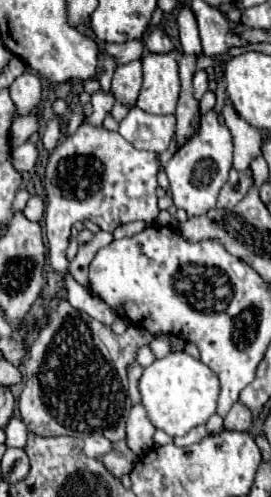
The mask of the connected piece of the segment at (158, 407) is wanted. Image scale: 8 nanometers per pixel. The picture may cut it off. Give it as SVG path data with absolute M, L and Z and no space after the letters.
M173 352L143 370L143 376L139 378L139 392L141 404L145 406L153 426L175 438L187 434L199 424L205 424L211 414L215 414L219 380L201 360L195 360L187 352Z

